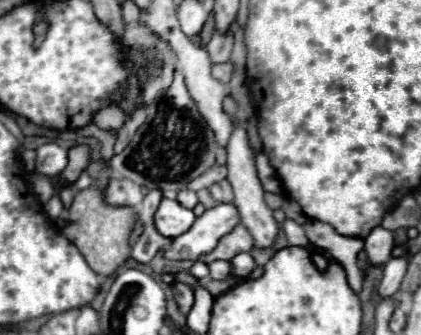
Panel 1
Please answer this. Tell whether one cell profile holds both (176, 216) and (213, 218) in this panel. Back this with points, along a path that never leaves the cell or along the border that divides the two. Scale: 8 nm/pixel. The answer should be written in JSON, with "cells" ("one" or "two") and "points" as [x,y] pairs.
{"cells":"two","points":[[171,240],[189,231],[196,217]]}

